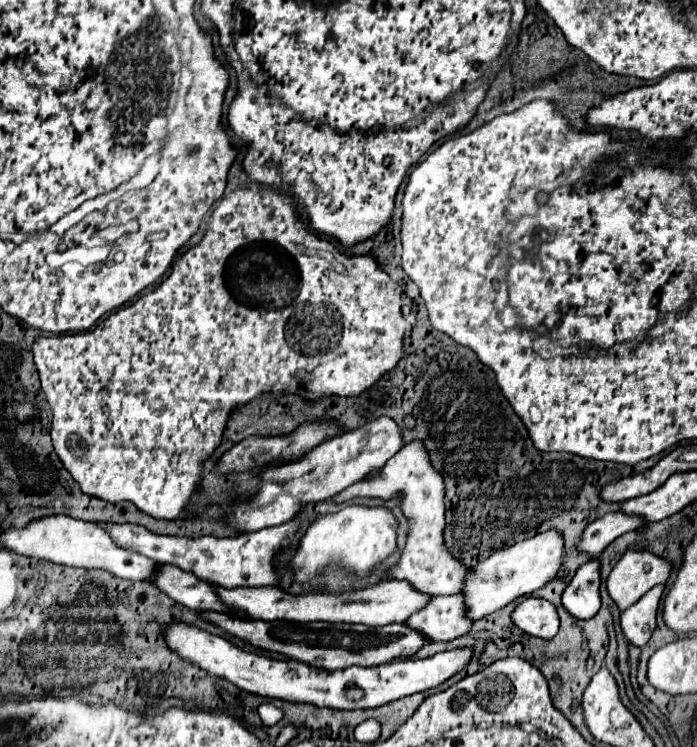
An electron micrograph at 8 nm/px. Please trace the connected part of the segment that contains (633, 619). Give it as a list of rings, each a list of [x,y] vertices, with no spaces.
[[[655,585],[649,589],[631,609],[621,613],[621,627],[629,643],[645,647],[657,627],[657,609],[661,603],[661,595],[665,585]]]

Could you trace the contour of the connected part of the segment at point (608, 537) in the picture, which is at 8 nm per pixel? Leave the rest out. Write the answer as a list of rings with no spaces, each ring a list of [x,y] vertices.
[[[623,511],[607,513],[601,519],[593,521],[591,525],[587,525],[587,529],[583,531],[583,537],[577,543],[577,547],[581,551],[589,553],[591,557],[595,557],[611,541],[615,541],[619,535],[623,535],[627,531],[635,531],[635,529],[639,529],[643,525],[645,525],[645,519],[639,517],[639,515],[627,515]]]

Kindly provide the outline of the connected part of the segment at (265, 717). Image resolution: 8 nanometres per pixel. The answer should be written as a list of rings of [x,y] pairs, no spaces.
[[[261,705],[259,707],[259,717],[261,717],[261,721],[263,721],[265,727],[271,727],[271,725],[275,725],[275,723],[281,721],[283,713],[281,713],[281,709],[277,709],[273,705]]]

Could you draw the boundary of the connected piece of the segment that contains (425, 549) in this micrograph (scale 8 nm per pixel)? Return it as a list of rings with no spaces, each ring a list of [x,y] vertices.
[[[419,439],[407,443],[397,455],[393,455],[379,477],[359,481],[345,491],[341,491],[333,501],[347,501],[351,497],[381,497],[391,499],[395,493],[403,493],[403,513],[411,519],[411,531],[407,537],[407,545],[403,549],[401,561],[389,573],[393,579],[407,579],[415,589],[431,595],[455,595],[459,587],[463,587],[463,579],[471,573],[461,559],[451,555],[445,545],[445,483],[443,475],[431,467],[431,459],[427,449]]]

